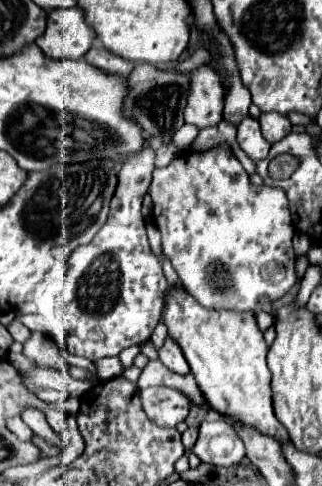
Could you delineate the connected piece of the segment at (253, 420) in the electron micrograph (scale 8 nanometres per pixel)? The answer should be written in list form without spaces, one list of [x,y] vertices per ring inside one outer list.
[[[185,289],[165,293],[163,315],[169,335],[179,343],[207,405],[233,423],[253,427],[279,443],[289,441],[287,429],[273,413],[267,345],[255,317],[239,311],[205,309]]]

